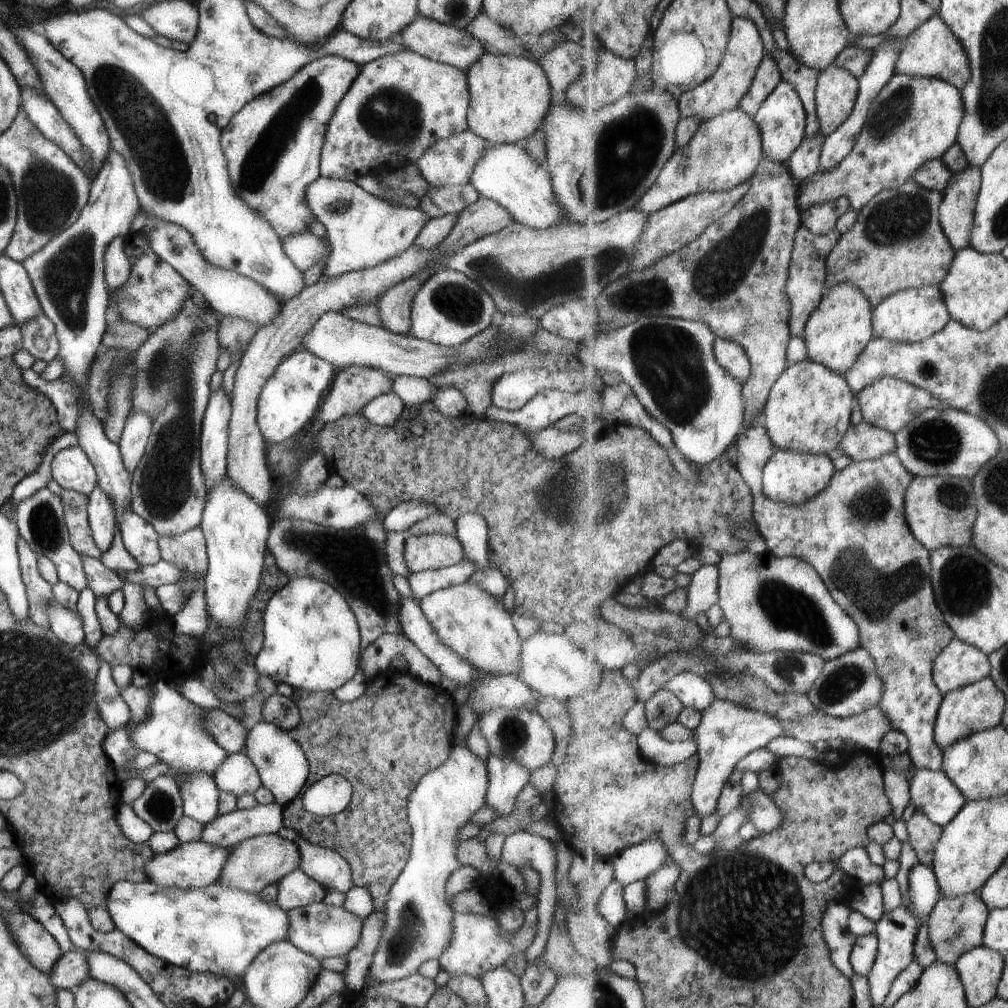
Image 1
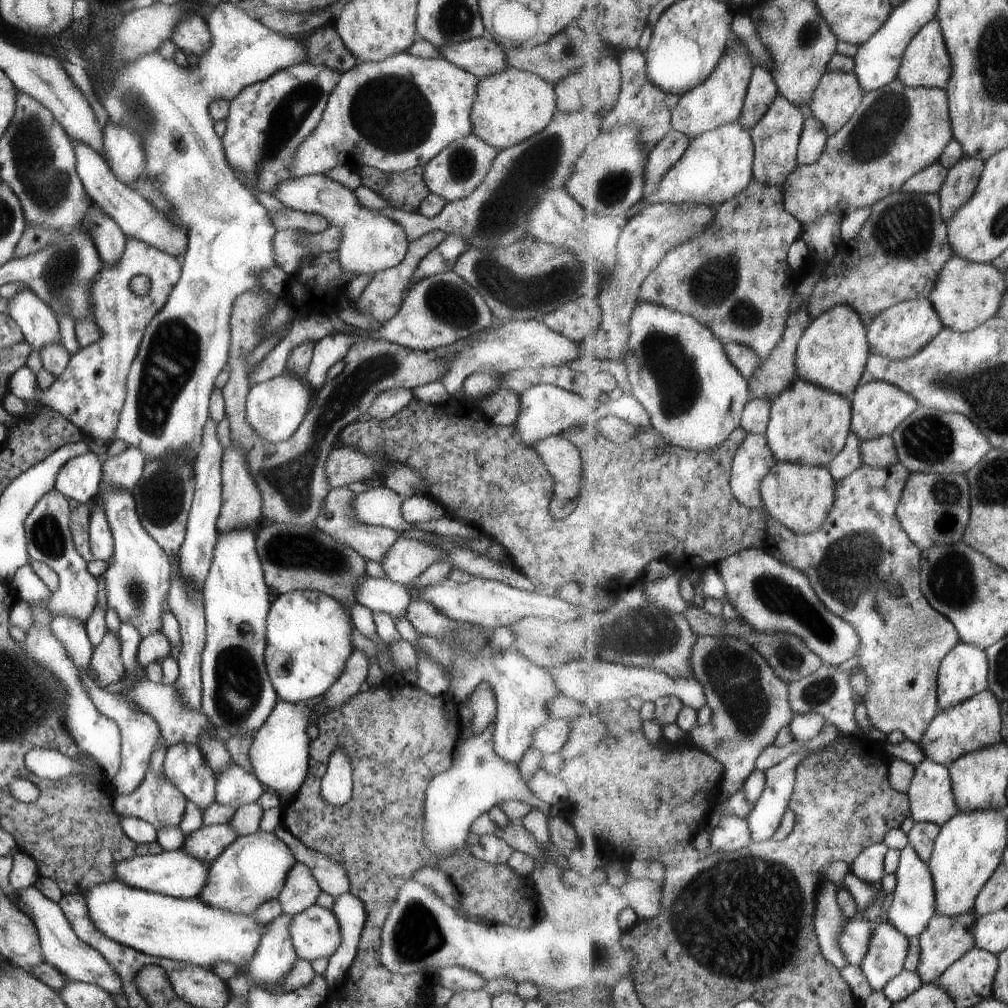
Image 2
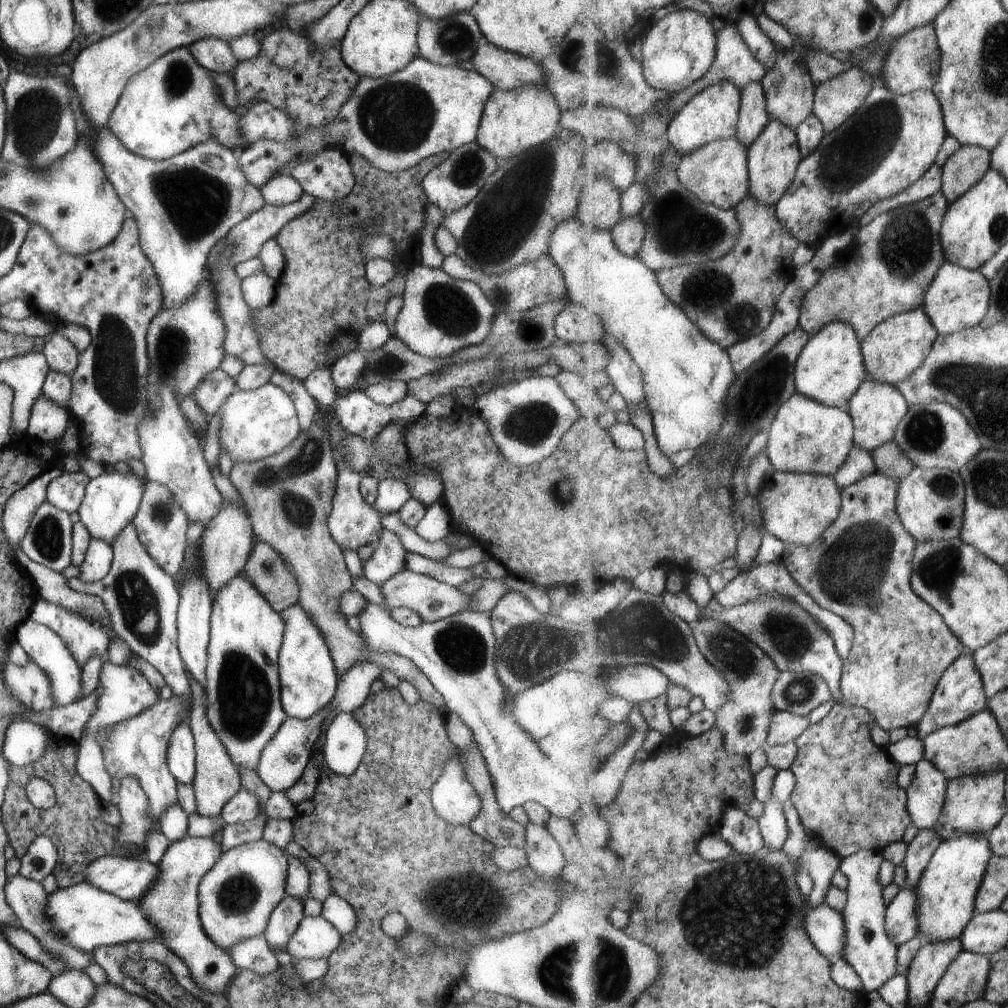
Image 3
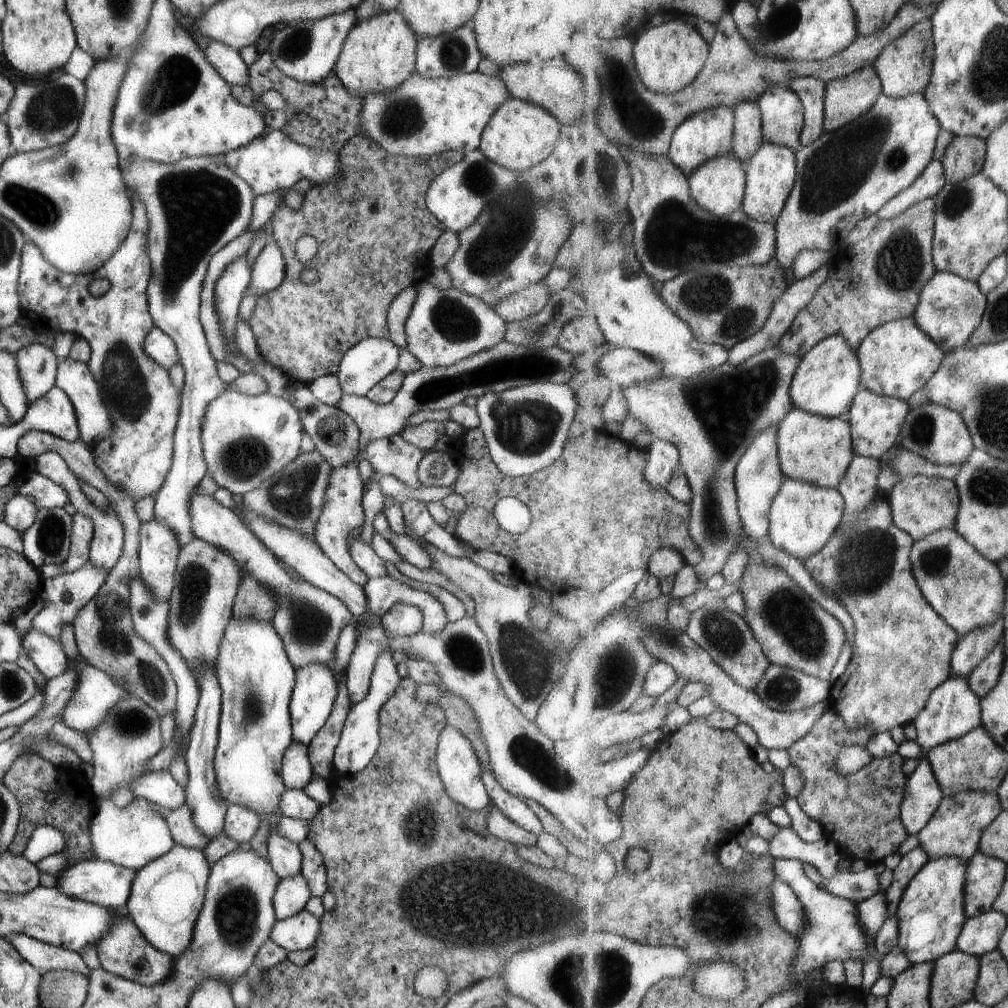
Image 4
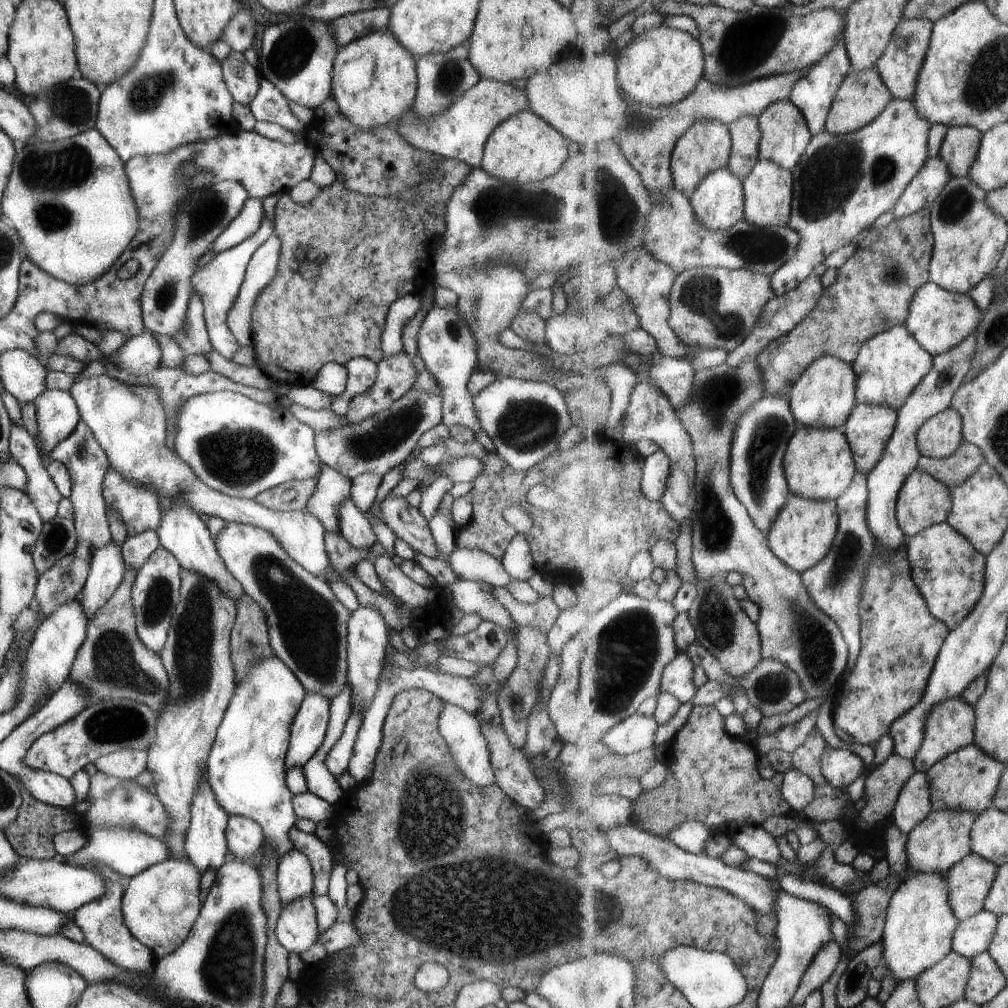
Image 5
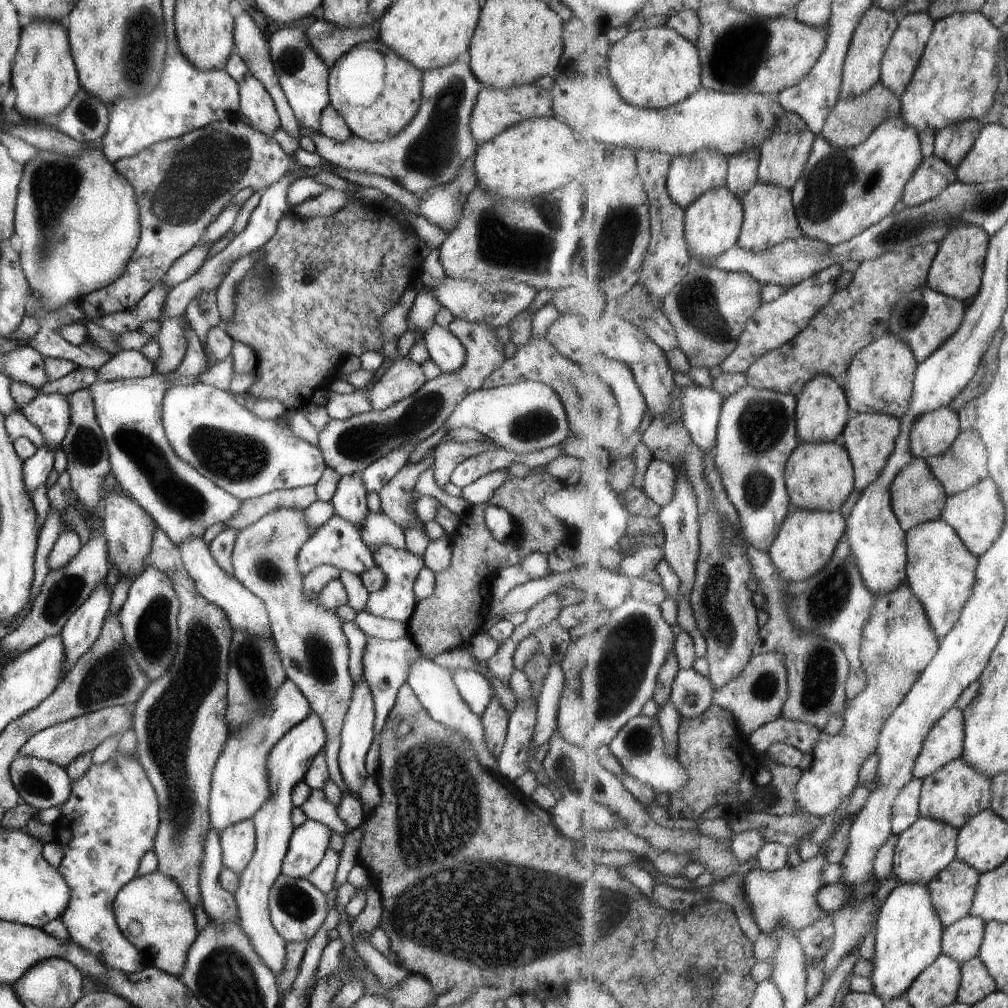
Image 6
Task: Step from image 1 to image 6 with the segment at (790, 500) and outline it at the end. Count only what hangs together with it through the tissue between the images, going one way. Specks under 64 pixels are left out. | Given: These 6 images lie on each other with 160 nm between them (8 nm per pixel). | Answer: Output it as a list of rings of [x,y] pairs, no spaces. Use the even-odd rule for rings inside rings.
[[[792,507],[768,553],[782,577],[789,584],[798,585],[827,566],[846,531],[847,520],[839,511],[812,511]]]

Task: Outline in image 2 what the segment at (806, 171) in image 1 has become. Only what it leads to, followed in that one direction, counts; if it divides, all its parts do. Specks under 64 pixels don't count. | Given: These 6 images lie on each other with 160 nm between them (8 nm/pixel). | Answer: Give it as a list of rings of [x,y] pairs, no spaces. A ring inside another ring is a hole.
[[[806,115],[805,118],[806,124],[798,148],[798,161],[800,165],[809,166],[821,158],[829,136],[826,126],[823,126],[815,115]]]

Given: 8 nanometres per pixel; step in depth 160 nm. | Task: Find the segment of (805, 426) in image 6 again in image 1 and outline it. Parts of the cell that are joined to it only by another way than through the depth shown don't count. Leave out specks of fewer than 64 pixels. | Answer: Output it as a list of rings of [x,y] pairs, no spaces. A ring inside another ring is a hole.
[[[851,283],[837,285],[831,292],[825,293],[821,304],[807,321],[803,338],[808,358],[845,376],[867,345],[874,340],[873,318],[873,306],[859,287]]]

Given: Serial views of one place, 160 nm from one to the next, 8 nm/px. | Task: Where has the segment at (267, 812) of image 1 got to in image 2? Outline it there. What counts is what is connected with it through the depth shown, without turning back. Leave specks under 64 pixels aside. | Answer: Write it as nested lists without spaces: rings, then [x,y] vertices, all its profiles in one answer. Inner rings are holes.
[[[227,823],[203,826],[183,839],[182,850],[210,865],[221,851],[237,838]]]

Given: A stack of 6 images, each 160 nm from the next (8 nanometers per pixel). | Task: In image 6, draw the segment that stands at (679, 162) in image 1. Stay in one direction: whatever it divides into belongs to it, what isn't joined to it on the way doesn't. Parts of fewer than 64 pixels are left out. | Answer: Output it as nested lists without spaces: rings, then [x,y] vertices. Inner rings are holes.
[[[726,186],[699,197],[686,210],[685,234],[692,260],[700,260],[702,265],[709,266],[718,256],[731,250],[739,242],[744,217],[742,199],[735,196]]]

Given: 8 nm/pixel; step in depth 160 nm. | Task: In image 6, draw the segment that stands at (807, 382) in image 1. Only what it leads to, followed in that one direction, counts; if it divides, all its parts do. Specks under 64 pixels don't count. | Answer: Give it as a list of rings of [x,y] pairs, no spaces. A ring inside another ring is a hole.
[[[801,442],[786,466],[786,485],[792,507],[812,511],[839,511],[854,493],[854,464],[847,449],[839,442]]]

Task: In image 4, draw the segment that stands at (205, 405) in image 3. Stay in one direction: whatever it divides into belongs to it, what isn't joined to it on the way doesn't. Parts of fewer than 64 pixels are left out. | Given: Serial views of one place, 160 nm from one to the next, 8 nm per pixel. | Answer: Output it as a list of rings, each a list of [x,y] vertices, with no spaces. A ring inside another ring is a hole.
[[[201,155],[198,157],[187,157],[179,159],[177,162],[171,164],[158,163],[155,161],[148,161],[145,159],[137,158],[123,158],[119,159],[118,167],[120,168],[120,173],[122,174],[122,179],[124,185],[126,186],[127,192],[129,192],[129,196],[131,199],[135,197],[138,201],[141,201],[144,204],[144,209],[146,210],[146,215],[148,218],[148,229],[146,232],[146,249],[148,257],[150,258],[150,277],[146,286],[146,297],[147,297],[147,306],[149,311],[149,316],[152,318],[152,323],[155,327],[157,327],[163,334],[169,336],[171,340],[174,342],[176,348],[176,354],[178,356],[178,362],[183,367],[184,370],[184,383],[180,392],[180,405],[179,405],[179,414],[177,417],[177,422],[175,425],[174,435],[172,436],[172,461],[169,467],[169,470],[166,472],[164,481],[161,483],[161,486],[158,488],[158,491],[154,496],[154,505],[153,505],[153,517],[158,523],[162,523],[163,526],[170,528],[176,536],[178,540],[178,545],[180,548],[183,545],[186,545],[191,539],[195,539],[196,536],[192,533],[192,528],[190,525],[190,518],[188,517],[188,498],[190,497],[190,492],[194,490],[194,487],[198,484],[199,480],[203,478],[203,475],[206,473],[206,464],[202,455],[202,444],[200,439],[200,430],[202,425],[202,418],[204,415],[205,405],[213,400],[215,397],[218,397],[225,389],[227,389],[227,384],[224,383],[216,373],[216,360],[213,360],[213,357],[210,355],[210,350],[208,349],[206,338],[201,328],[199,319],[198,319],[198,308],[200,303],[200,290],[201,283],[203,282],[206,266],[208,265],[209,259],[217,252],[220,248],[223,248],[230,240],[233,240],[236,236],[243,233],[247,228],[247,223],[251,218],[252,211],[252,202],[254,199],[251,187],[242,179],[239,178],[234,171],[232,171],[229,167],[226,167],[222,163],[222,156],[219,155]]]

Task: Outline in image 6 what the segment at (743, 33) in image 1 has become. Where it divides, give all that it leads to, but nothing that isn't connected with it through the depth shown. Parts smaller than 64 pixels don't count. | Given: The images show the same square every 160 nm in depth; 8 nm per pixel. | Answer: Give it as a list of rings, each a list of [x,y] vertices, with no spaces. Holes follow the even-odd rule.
[[[703,149],[689,155],[672,157],[670,173],[668,174],[668,189],[671,198],[687,210],[699,197],[709,191],[726,186],[728,181],[729,162],[719,151]]]

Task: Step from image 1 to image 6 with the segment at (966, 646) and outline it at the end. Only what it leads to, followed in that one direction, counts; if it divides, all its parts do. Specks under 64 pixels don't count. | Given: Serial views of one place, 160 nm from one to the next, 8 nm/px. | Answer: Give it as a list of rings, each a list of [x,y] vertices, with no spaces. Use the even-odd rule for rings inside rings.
[[[957,707],[948,710],[927,735],[914,768],[914,776],[925,780],[949,763],[961,759],[965,746],[965,730],[964,711]]]

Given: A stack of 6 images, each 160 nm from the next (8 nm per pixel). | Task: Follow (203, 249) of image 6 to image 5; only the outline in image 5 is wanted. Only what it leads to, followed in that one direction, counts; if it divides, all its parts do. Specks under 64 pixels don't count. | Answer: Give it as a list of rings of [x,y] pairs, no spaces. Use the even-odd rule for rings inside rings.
[[[248,196],[231,222],[227,223],[227,226],[211,241],[207,250],[199,257],[203,258],[206,254],[217,254],[226,248],[238,245],[260,225],[263,217],[261,200]]]

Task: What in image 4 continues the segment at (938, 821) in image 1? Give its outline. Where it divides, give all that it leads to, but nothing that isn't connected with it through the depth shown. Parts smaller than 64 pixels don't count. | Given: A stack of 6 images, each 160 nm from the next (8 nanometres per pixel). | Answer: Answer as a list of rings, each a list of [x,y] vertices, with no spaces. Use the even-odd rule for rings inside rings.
[[[927,756],[908,778],[906,797],[902,802],[902,821],[909,834],[918,834],[929,824],[944,799],[942,786],[937,780]]]

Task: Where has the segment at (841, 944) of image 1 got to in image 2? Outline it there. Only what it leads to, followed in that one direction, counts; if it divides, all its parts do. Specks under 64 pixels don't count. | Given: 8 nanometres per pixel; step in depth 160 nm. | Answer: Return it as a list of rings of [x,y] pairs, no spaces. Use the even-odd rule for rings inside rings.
[[[826,880],[819,886],[815,930],[823,954],[826,955],[829,962],[841,970],[851,964],[838,945],[838,936],[842,933],[842,928],[848,920],[838,903],[837,887],[833,882]]]

